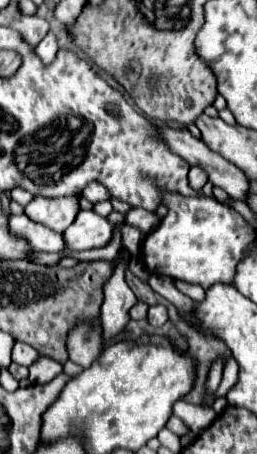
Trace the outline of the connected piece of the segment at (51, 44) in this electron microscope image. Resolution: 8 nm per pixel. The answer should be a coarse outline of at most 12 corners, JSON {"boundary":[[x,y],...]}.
{"boundary":[[49,35],[37,45],[37,53],[45,63],[55,59],[59,45],[57,35]]}

